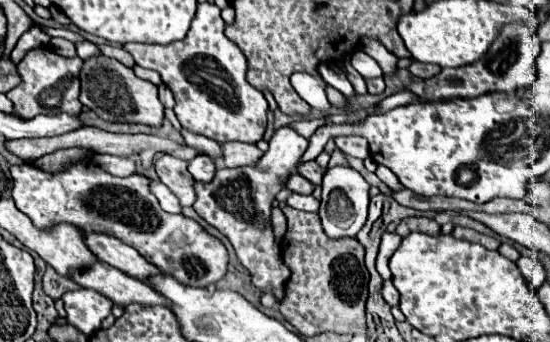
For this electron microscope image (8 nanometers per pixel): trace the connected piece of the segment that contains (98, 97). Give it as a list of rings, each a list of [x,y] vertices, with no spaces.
[[[103,54],[87,58],[79,74],[81,80],[81,104],[93,110],[99,118],[107,122],[137,122],[147,126],[159,126],[163,122],[163,104],[157,96],[157,86],[141,80],[131,68],[123,66],[119,60],[107,58]]]

